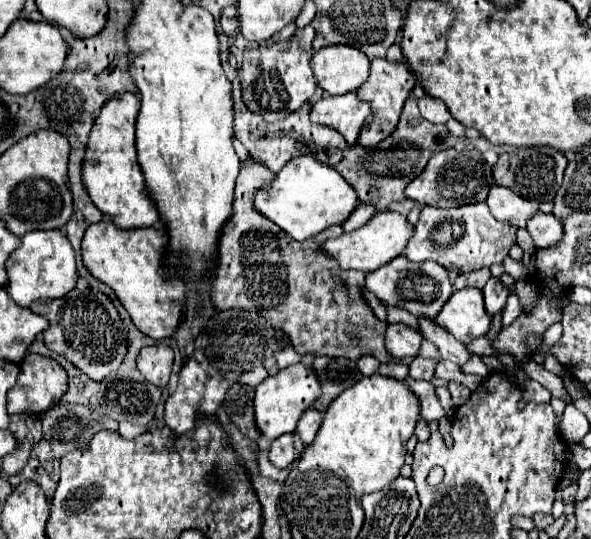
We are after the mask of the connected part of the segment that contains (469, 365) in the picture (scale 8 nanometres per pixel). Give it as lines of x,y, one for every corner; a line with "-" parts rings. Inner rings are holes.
472,356
464,366
462,366
462,372
464,374
478,374
478,376
486,376
488,374
488,368
486,364
480,360
480,356

